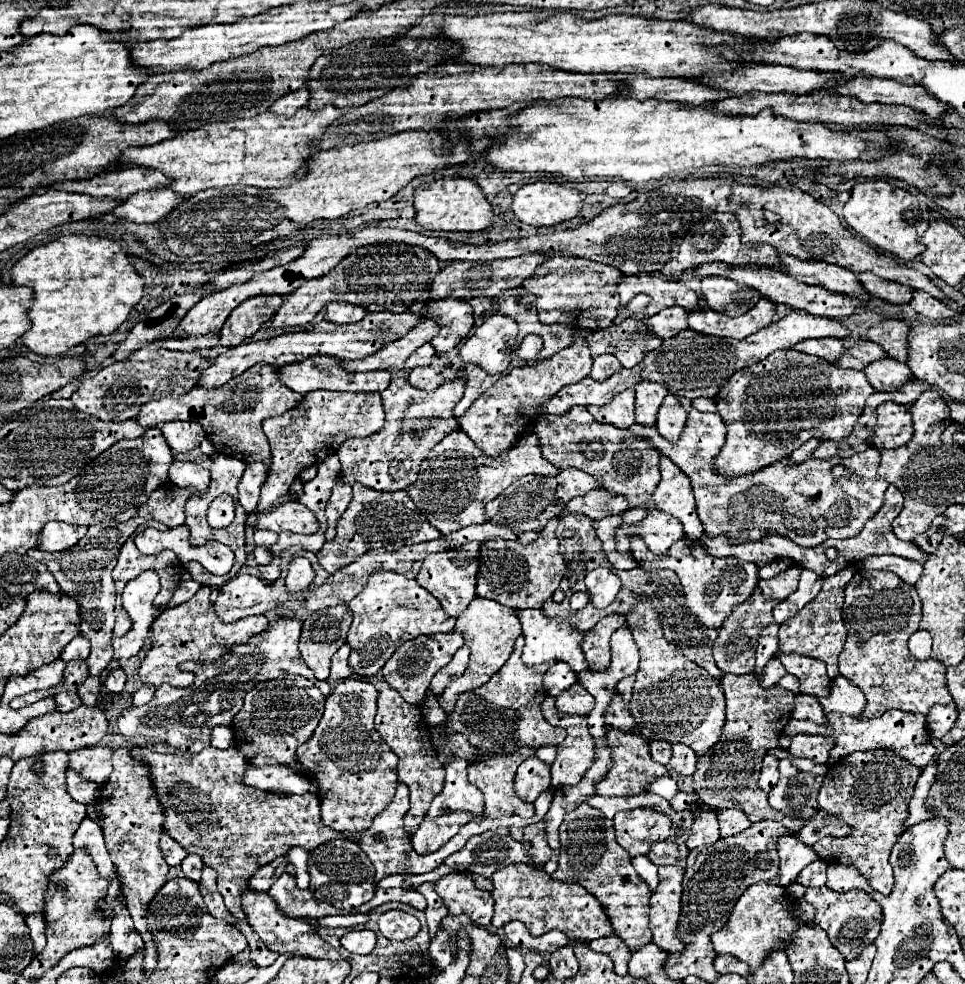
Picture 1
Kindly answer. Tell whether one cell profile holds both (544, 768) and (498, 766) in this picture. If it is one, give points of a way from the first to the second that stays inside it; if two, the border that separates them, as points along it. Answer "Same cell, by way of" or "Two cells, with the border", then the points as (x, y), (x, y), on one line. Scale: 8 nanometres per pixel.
Two cells, with the border (534, 804), (528, 803), (516, 795), (514, 783), (518, 767), (528, 757), (535, 756)

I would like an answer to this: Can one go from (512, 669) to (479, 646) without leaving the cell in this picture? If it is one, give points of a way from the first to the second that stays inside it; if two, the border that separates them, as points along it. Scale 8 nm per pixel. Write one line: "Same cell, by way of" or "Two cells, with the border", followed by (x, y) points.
Two cells, with the border (459, 699), (461, 694), (486, 684), (492, 678), (492, 675), (500, 670), (500, 667), (510, 658), (516, 644), (516, 639), (522, 634)

